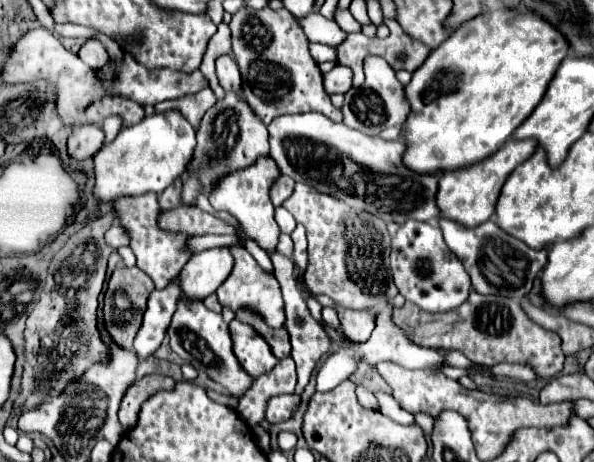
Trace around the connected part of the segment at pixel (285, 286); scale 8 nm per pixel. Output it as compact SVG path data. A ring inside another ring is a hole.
M277 251L271 253L269 257L273 261L273 273L275 273L275 277L277 277L279 285L281 285L283 299L285 299L285 315L287 315L285 327L287 327L287 331L291 335L291 345L293 345L291 357L293 357L293 361L297 365L297 377L299 377L297 387L295 387L295 395L301 395L305 385L307 385L307 381L309 381L309 377L311 377L311 371L317 365L317 361L321 359L321 355L325 355L329 351L329 337L327 337L325 329L319 325L319 321L315 321L311 317L311 313L309 313L307 305L305 305L305 299L303 299L303 295L301 295L301 291L297 287L295 277L293 277L293 263L291 263L291 259L279 255Z

